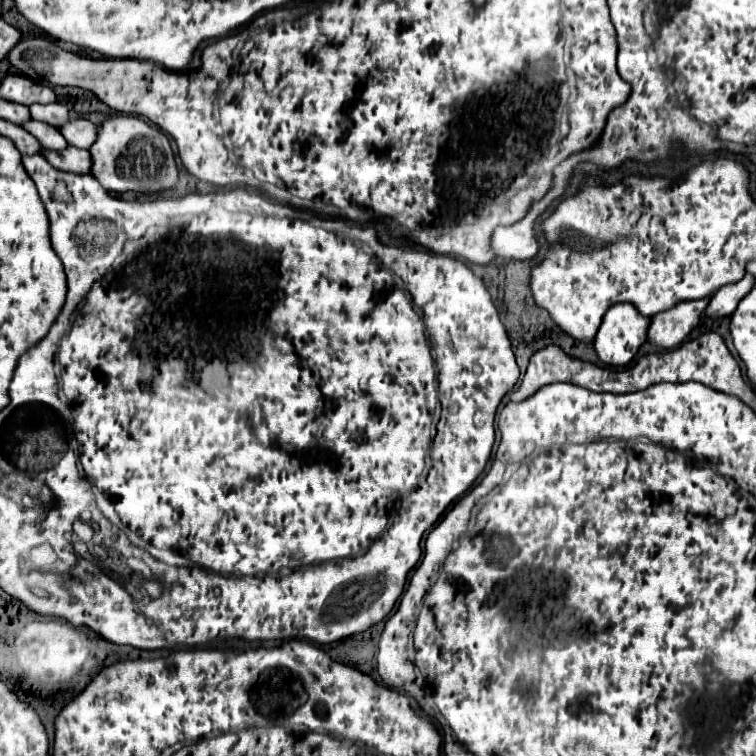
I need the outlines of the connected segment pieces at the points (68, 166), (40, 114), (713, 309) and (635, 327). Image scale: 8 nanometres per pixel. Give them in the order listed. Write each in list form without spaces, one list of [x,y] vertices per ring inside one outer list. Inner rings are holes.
[[[67,146],[67,150],[61,150],[55,154],[53,150],[43,150],[43,156],[63,172],[73,172],[73,174],[91,174],[93,158],[87,150],[75,150],[75,146]]]
[[[59,102],[47,104],[47,106],[35,104],[35,106],[31,106],[29,110],[31,110],[31,118],[41,120],[41,122],[45,122],[45,124],[51,124],[51,126],[55,126],[55,128],[61,128],[61,126],[67,124],[67,120],[69,120],[69,110],[67,110],[67,106],[63,106],[63,104],[59,104]]]
[[[745,274],[739,282],[733,282],[731,286],[719,288],[719,292],[715,292],[711,296],[711,302],[709,302],[707,310],[705,310],[705,314],[709,318],[719,318],[719,316],[733,314],[735,312],[735,306],[751,290],[753,284],[755,284],[755,278],[751,274]]]
[[[615,304],[603,316],[603,326],[595,336],[599,360],[609,366],[625,366],[633,360],[639,346],[647,340],[651,318],[639,314],[631,304]]]

